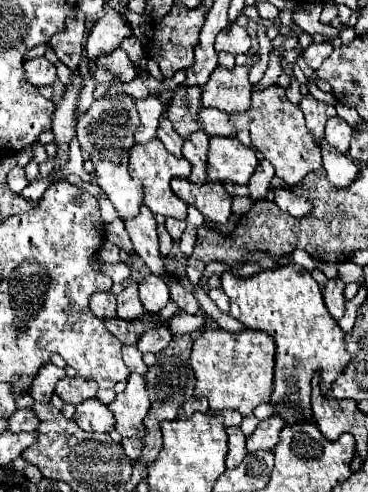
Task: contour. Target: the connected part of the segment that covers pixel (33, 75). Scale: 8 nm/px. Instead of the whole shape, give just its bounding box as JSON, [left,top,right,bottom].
[25,57,55,87]

